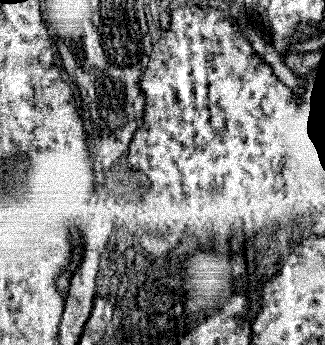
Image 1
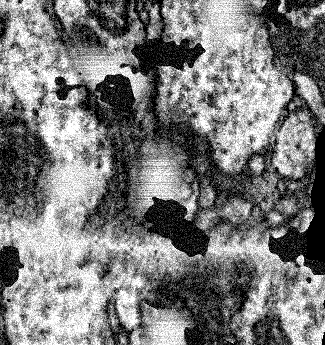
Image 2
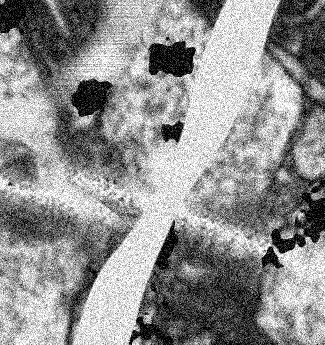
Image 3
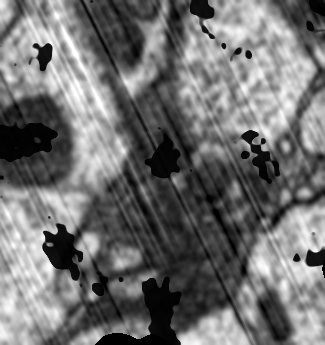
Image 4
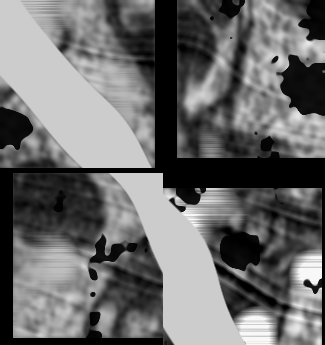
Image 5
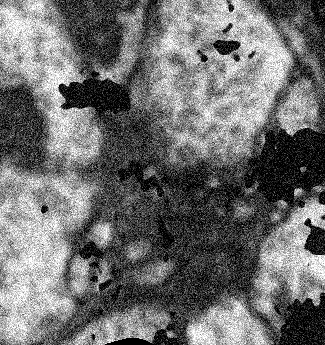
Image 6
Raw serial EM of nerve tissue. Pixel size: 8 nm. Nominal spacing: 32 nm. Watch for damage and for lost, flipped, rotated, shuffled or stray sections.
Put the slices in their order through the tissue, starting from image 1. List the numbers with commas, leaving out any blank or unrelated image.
1, 3, 6, 4, 5, 2

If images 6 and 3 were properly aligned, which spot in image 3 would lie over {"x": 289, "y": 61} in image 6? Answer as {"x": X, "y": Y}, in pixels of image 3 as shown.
{"x": 296, "y": 93}

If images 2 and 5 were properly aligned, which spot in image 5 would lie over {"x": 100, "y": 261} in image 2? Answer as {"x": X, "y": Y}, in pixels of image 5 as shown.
{"x": 116, "y": 306}

